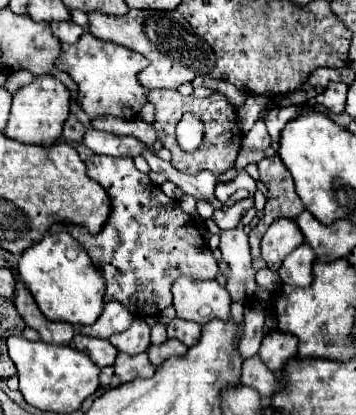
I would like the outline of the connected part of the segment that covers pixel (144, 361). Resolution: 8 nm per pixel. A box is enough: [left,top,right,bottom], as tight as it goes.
[113,352,155,382]

